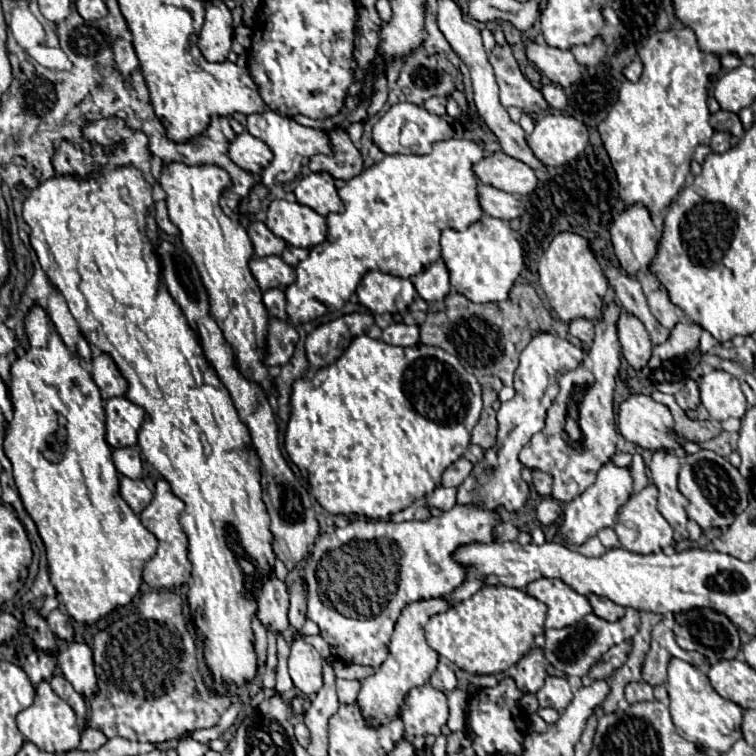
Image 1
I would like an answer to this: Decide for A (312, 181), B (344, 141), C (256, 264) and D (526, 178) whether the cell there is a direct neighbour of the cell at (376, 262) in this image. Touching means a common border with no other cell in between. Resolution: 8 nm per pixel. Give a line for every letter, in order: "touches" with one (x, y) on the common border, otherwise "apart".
A: touches (342, 203)
B: touches (355, 175)
C: touches (293, 281)
D: touches (477, 163)

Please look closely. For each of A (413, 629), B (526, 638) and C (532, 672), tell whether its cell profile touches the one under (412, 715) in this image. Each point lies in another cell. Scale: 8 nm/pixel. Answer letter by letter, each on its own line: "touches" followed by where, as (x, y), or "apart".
A: touches (408, 693)
B: apart
C: apart

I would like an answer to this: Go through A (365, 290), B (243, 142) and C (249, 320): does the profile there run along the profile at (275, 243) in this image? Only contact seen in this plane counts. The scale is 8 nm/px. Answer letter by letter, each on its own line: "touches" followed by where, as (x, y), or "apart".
A: apart
B: apart
C: touches (250, 240)

